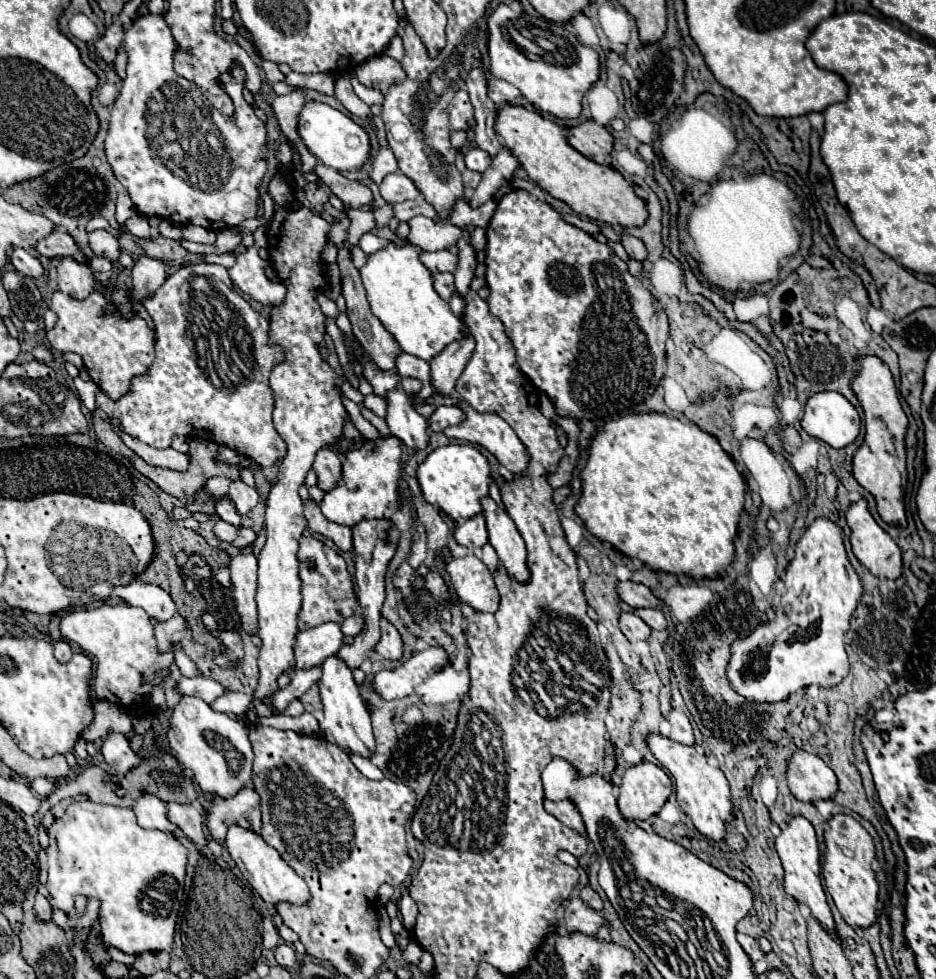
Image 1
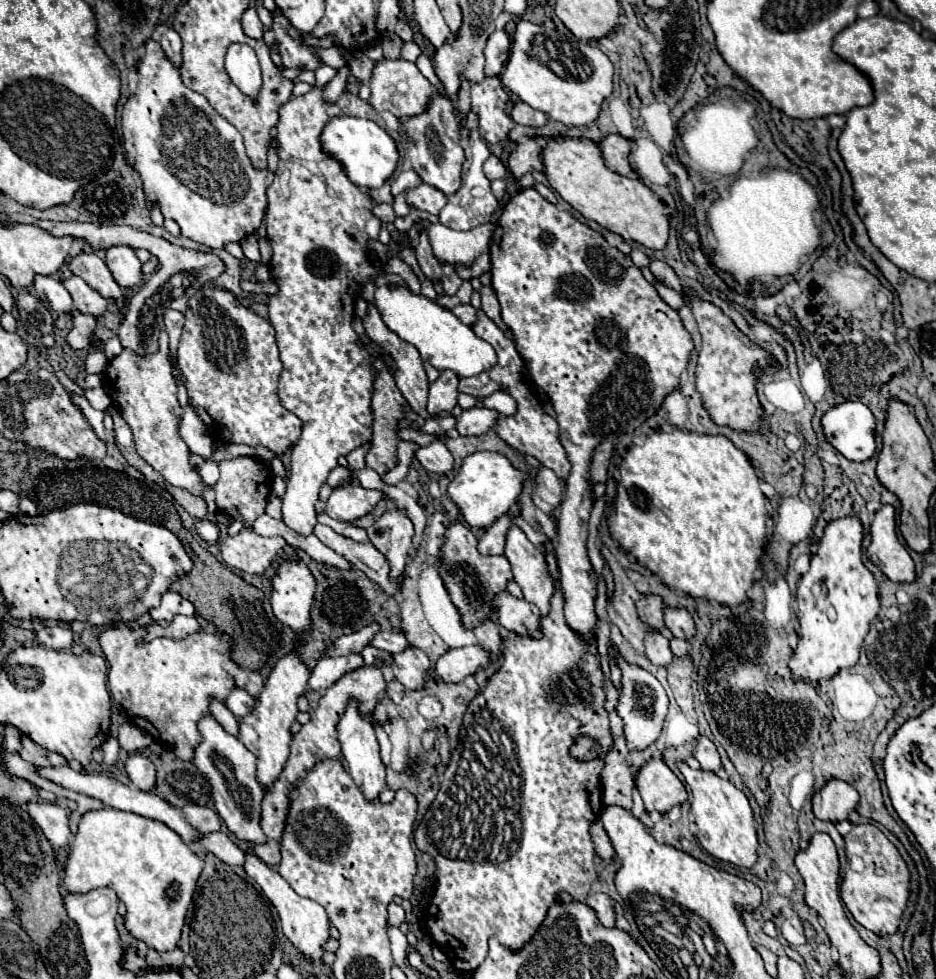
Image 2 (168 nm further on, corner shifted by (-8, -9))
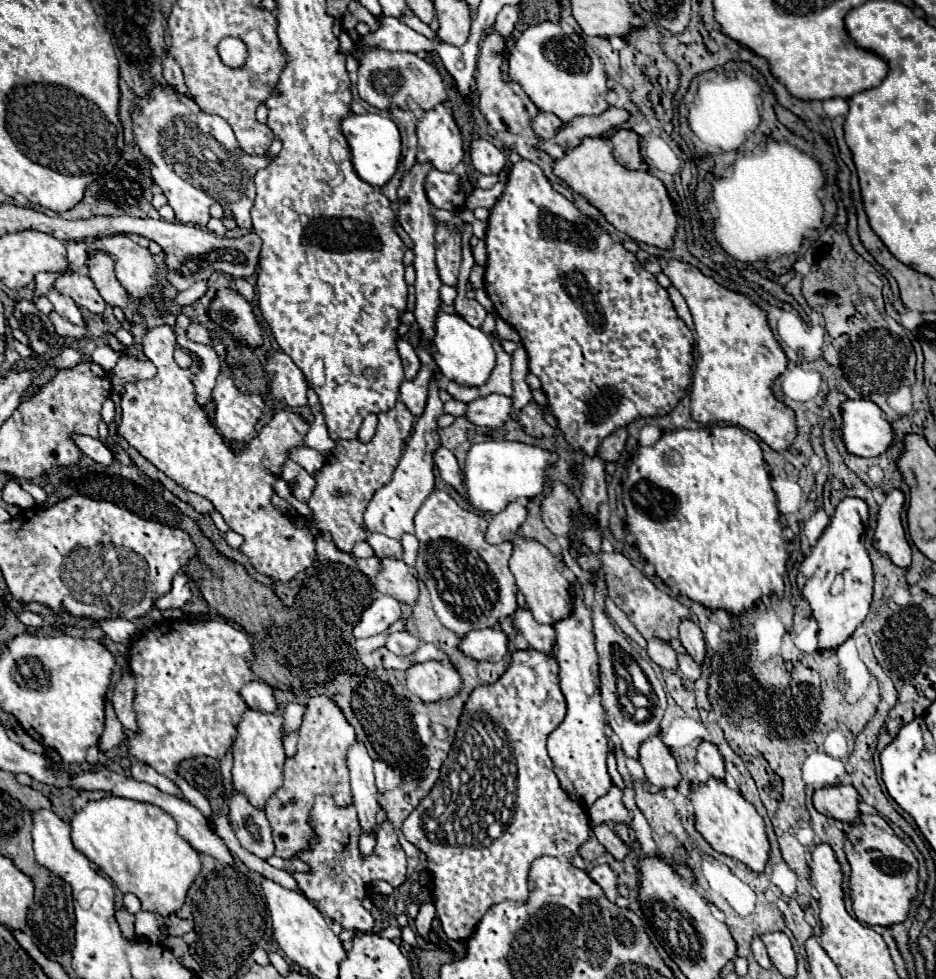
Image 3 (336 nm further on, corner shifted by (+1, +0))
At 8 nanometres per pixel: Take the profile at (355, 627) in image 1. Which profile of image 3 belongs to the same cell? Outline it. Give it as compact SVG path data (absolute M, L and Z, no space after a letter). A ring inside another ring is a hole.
M396 631L396 633L390 633L388 639L386 639L386 649L396 653L396 655L412 655L414 649L418 645L418 639L412 637L410 633L406 631Z

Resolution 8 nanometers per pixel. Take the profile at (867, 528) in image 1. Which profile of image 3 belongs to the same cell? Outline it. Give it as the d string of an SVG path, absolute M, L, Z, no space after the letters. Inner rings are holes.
M894 489L886 493L884 503L878 509L878 523L874 531L874 547L898 567L910 565L910 545L900 521L900 511L904 505L904 493Z

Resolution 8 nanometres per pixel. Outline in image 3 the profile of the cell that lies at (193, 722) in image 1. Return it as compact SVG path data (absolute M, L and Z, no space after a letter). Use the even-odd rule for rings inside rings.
M234 787L228 793L228 819L246 851L262 859L268 859L274 853L272 829L264 811L254 807L248 797Z

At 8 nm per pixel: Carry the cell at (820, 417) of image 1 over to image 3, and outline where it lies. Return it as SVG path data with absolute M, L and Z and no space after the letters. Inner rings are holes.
M848 399L840 405L842 441L852 455L880 455L892 441L892 427L868 399Z

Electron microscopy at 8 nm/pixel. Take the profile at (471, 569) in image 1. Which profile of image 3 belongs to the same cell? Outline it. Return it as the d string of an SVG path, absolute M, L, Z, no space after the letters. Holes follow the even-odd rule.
M518 607L512 615L514 625L518 627L518 631L526 637L526 641L530 643L530 647L538 649L538 651L552 651L554 643L556 643L556 631L552 625L542 625L538 621L534 621L532 613L524 607Z

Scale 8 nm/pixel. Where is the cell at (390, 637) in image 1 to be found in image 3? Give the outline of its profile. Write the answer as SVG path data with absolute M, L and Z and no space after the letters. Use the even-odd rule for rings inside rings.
M438 661L412 663L406 669L406 687L422 701L438 701L452 697L460 689L460 675Z

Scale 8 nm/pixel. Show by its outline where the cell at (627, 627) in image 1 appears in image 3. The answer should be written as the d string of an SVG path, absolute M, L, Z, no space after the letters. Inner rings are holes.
M648 639L648 657L660 665L662 669L676 669L676 651L670 647L668 641L662 641L662 639Z

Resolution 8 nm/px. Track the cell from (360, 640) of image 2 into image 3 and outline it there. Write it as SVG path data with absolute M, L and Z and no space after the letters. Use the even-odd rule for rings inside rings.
M382 595L364 611L362 619L354 627L354 637L372 637L384 633L394 621L400 619L400 605L394 597Z

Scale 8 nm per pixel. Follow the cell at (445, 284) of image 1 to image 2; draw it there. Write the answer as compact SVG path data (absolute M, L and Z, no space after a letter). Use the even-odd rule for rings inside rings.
M449 262L443 266L443 278L441 278L441 284L443 284L443 290L445 290L449 296L457 294L459 286L463 284L463 280L461 280L461 278L457 276L457 272L455 272L455 266L449 264Z

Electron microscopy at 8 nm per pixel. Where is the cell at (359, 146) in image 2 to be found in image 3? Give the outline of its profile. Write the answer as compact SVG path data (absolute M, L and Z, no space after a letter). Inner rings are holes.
M350 113L348 117L342 119L340 131L344 133L350 145L352 165L358 177L372 187L382 187L394 175L398 161L400 161L400 131L396 123L376 113L364 113L364 115Z

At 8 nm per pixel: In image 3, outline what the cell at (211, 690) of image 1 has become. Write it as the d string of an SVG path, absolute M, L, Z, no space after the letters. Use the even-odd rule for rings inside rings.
M250 681L240 689L240 697L250 709L258 711L274 711L276 709L276 699L272 695L272 687L266 685L264 681Z

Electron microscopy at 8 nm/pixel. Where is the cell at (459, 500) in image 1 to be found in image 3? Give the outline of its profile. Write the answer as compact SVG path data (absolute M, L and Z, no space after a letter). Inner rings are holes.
M484 441L484 443L476 443L470 447L468 455L466 455L466 465L464 465L464 487L468 491L468 503L480 511L480 513L500 513L508 503L520 499L520 497L534 497L538 493L542 493L544 487L544 469L546 465L554 463L556 455L548 453L544 449L538 447L530 447L524 443L514 443L514 441Z

